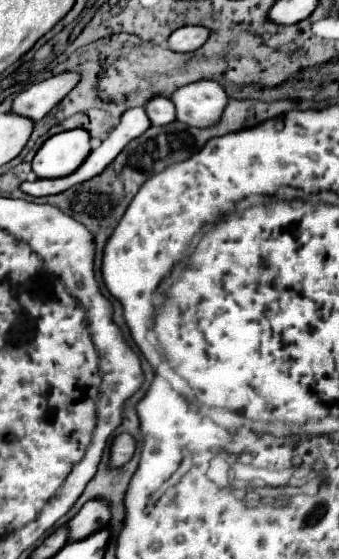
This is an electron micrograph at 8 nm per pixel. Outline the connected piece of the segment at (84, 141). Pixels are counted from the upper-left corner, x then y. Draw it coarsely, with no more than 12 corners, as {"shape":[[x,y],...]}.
{"shape":[[75,128],[47,138],[31,166],[37,178],[75,172],[89,134]]}

